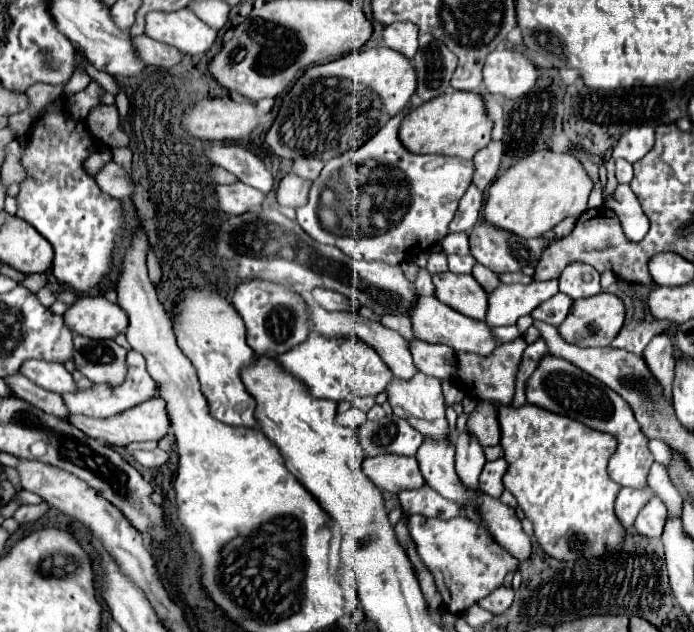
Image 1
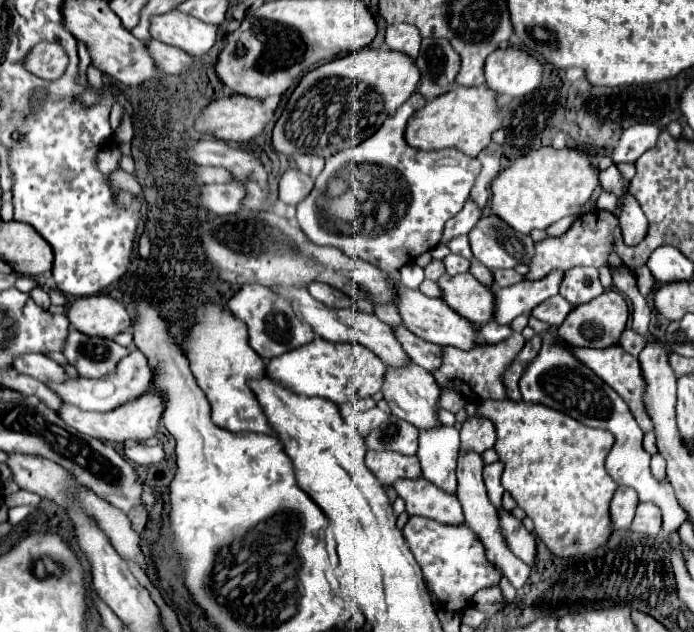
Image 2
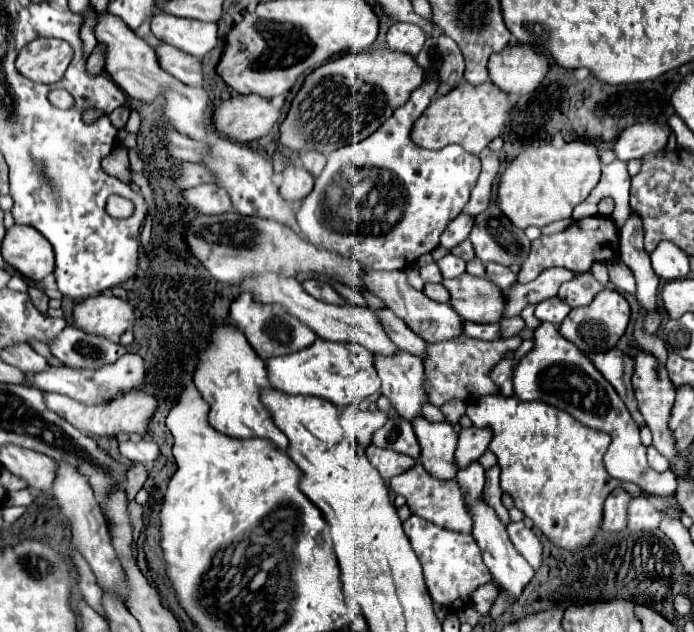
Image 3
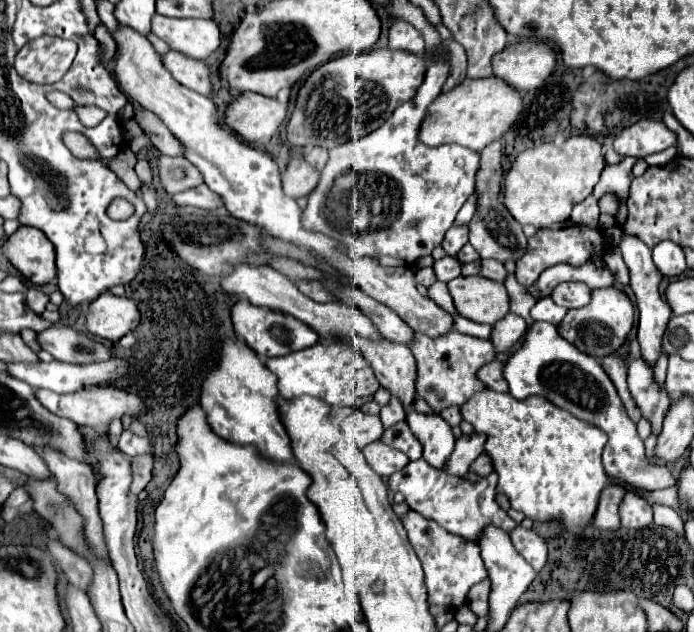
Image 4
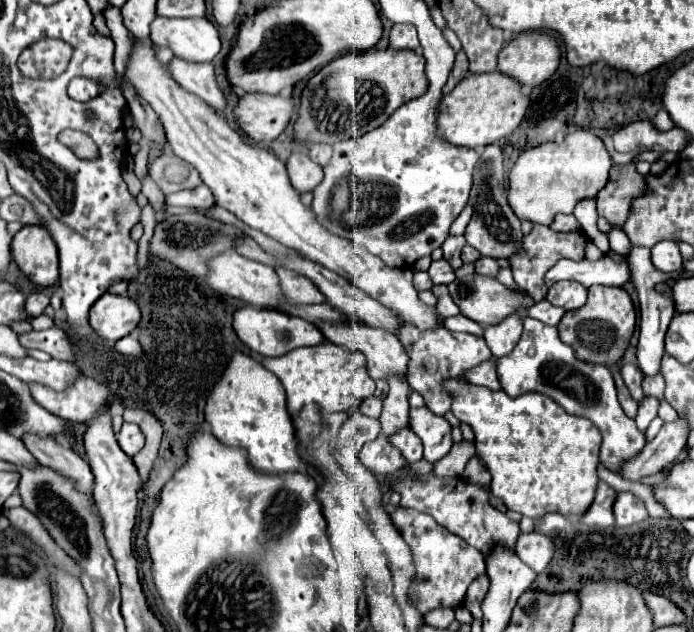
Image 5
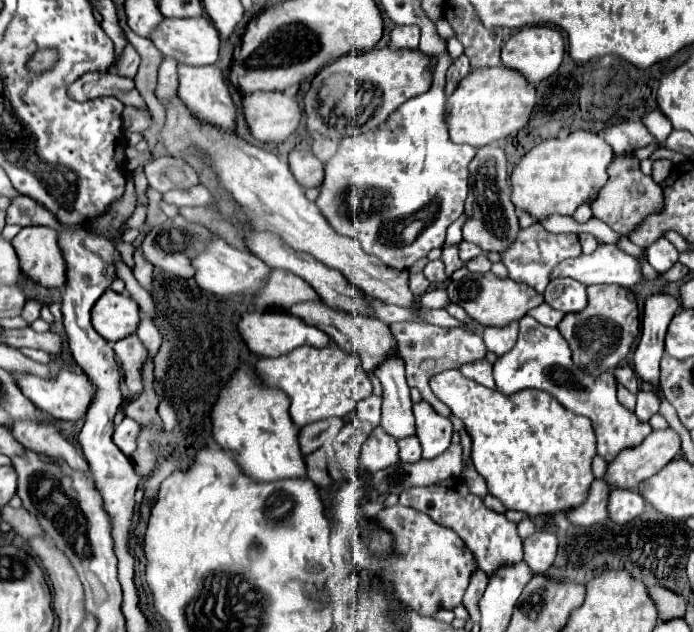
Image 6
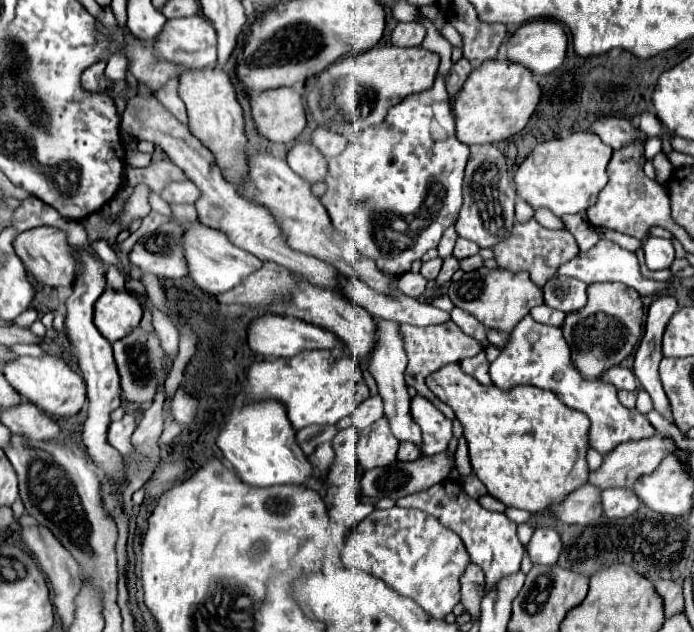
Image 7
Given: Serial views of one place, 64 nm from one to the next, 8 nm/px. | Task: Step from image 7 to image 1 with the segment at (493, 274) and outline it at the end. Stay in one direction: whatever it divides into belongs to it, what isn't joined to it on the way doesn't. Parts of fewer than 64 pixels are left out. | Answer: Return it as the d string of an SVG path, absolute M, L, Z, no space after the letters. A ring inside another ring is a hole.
M436 274L432 278L436 286L436 296L440 302L460 310L460 314L468 314L468 318L476 318L480 322L486 320L488 312L488 292L474 280L472 274Z

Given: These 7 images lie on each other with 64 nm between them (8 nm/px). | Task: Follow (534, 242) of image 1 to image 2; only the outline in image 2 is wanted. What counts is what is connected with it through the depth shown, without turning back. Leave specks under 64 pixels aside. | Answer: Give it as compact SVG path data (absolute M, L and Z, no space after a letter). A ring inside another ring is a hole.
M490 210L482 212L480 220L470 230L468 238L470 238L474 258L478 258L488 268L514 268L516 264L528 264L532 260L532 254L534 254L532 238L526 234L518 234L516 230L512 230L512 226L502 222L502 218L498 218Z

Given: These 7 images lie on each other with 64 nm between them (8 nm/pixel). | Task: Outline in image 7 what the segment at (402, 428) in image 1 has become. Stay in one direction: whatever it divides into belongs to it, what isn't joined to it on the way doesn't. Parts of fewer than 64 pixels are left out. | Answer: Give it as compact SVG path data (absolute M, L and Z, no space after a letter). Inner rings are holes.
M400 442L398 460L416 460L418 456L420 456L420 450L416 450L416 446L412 446L412 442Z

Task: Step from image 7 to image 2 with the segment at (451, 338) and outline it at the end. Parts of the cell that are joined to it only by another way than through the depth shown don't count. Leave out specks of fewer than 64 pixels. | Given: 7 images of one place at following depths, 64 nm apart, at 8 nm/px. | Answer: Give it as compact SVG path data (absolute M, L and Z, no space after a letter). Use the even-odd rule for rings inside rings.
M514 332L504 342L484 344L484 346L480 344L480 346L474 346L472 350L444 346L442 364L440 364L440 368L432 370L432 376L436 378L440 390L444 390L444 388L454 390L454 392L462 394L466 400L486 400L486 398L500 400L506 396L504 384L500 382L500 374L504 372L504 366L508 366L508 362L512 362L512 358L522 350L522 346L524 346L524 338L518 332Z

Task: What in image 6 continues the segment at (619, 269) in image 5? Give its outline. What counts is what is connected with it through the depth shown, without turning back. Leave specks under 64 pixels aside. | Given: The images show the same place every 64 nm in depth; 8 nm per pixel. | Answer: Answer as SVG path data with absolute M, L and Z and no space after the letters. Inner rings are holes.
M600 244L592 254L564 260L552 270L552 278L570 276L586 286L590 284L620 284L634 288L644 282L636 258L620 250L616 244Z

